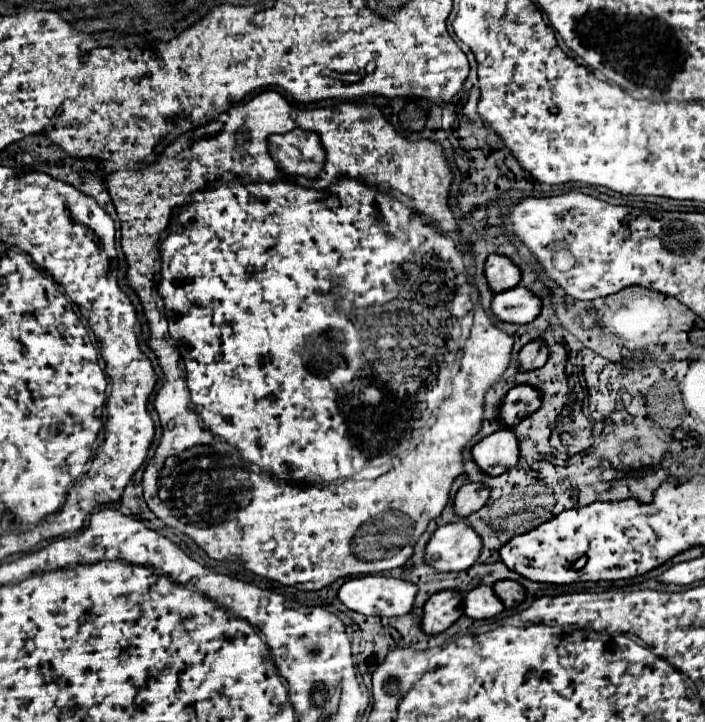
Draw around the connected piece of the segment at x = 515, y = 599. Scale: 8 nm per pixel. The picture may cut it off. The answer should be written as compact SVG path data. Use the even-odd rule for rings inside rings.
M498 581L498 585L494 585L494 591L508 609L520 605L526 597L526 589L518 581Z

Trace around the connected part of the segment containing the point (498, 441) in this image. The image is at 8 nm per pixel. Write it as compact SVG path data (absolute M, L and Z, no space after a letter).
M500 429L476 443L472 455L484 473L502 475L518 463L518 439L512 429Z

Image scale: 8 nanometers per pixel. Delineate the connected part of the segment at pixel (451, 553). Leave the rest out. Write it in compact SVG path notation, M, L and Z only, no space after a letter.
M464 521L436 529L426 545L426 563L436 571L466 571L482 551L482 539Z

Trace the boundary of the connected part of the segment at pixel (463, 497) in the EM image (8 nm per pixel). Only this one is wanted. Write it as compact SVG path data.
M468 483L468 485L458 489L454 511L460 517L468 517L470 513L476 513L480 507L484 507L488 497L490 497L488 485L484 485L484 483Z

